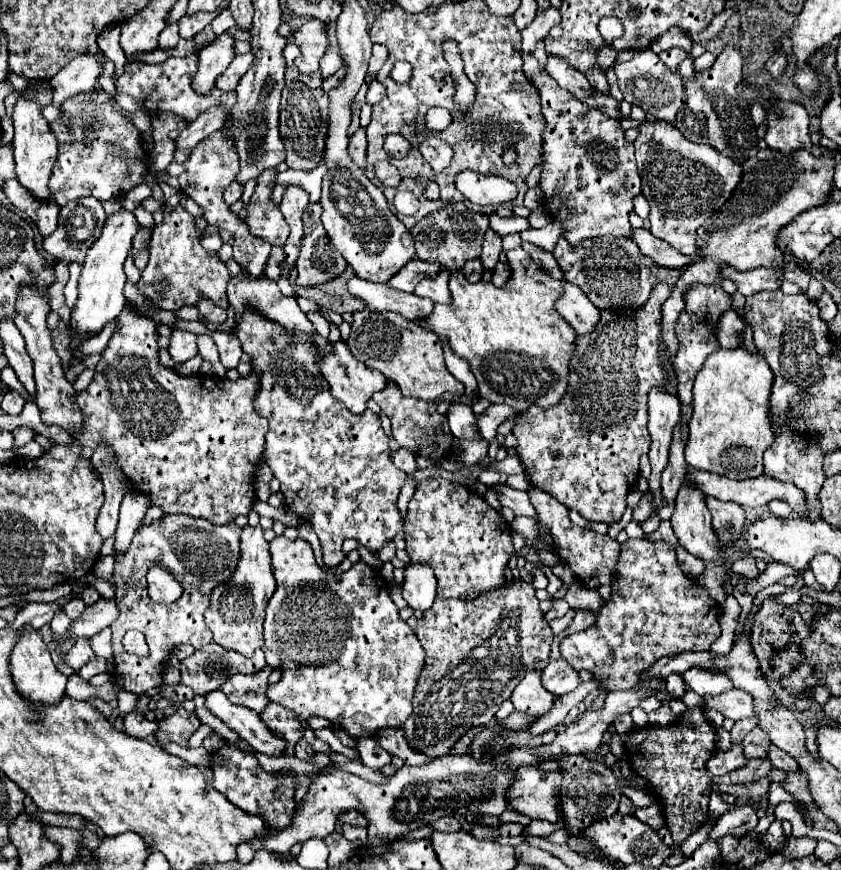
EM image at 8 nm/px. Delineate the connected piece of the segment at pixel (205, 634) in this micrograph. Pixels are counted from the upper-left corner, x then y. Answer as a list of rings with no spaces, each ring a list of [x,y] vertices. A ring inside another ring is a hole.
[[[164,514],[160,520],[154,520],[152,524],[138,526],[128,550],[116,556],[116,600],[120,604],[120,616],[112,624],[112,632],[114,632],[112,642],[114,642],[114,680],[122,690],[140,696],[148,692],[150,688],[160,686],[164,664],[176,646],[190,644],[194,648],[202,648],[208,642],[212,642],[212,632],[204,622],[204,612],[208,608],[208,596],[212,588],[228,580],[232,574],[232,568],[236,568],[238,558],[240,558],[240,534],[242,534],[242,528],[236,522],[218,526],[204,518],[194,518],[186,514]],[[152,566],[174,566],[174,578],[178,578],[178,582],[184,588],[182,596],[174,604],[156,604],[148,598],[146,574]],[[128,630],[140,630],[146,636],[146,644],[150,648],[148,656],[132,656],[124,650],[122,638]]]

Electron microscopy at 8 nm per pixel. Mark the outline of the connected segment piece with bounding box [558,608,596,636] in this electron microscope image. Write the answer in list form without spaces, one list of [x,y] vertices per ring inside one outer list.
[[[578,608],[576,614],[574,614],[574,618],[572,618],[572,622],[568,624],[568,628],[562,634],[558,634],[558,636],[566,636],[566,634],[572,634],[572,632],[580,632],[580,630],[586,630],[586,628],[590,628],[594,624],[596,624],[596,614],[590,612],[590,610]]]

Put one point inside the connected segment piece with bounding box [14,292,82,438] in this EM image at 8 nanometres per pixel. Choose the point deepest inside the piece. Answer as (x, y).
(56, 398)

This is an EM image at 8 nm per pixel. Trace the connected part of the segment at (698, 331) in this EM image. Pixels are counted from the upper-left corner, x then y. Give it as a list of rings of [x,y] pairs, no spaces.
[[[692,288],[688,292],[688,306],[686,312],[676,322],[676,336],[680,340],[680,352],[674,362],[674,372],[678,378],[678,400],[680,402],[692,402],[692,384],[696,372],[702,368],[708,354],[712,354],[718,348],[716,340],[716,322],[718,316],[730,308],[730,294],[726,294],[722,288]]]

